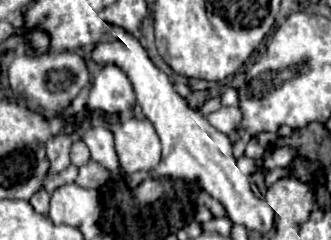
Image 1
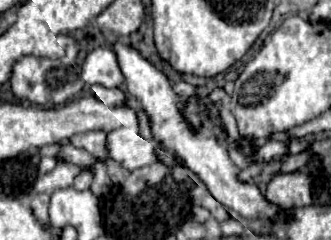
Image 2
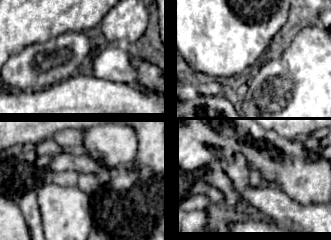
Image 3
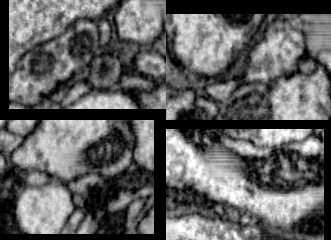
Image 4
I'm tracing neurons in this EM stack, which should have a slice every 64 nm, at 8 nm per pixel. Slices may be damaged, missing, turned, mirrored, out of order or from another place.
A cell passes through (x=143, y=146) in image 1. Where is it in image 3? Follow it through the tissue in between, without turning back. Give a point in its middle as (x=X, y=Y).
(x=115, y=145)

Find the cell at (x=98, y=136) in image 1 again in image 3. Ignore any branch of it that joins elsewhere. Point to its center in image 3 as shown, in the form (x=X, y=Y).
(x=66, y=139)

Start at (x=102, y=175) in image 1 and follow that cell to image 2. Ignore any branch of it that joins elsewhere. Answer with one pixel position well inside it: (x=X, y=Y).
(x=83, y=182)

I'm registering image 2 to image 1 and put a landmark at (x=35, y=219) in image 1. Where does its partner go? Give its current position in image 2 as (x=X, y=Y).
(x=36, y=218)

